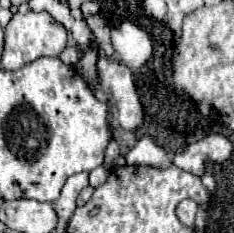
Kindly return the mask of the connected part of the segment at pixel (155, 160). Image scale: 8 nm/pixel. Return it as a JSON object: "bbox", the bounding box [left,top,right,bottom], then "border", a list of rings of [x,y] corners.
{"bbox":[125,136,170,168],"border":[[[149,136],[138,140],[125,158],[126,163],[132,166],[156,166],[156,168],[170,166],[166,150],[162,146],[158,146]]]}

